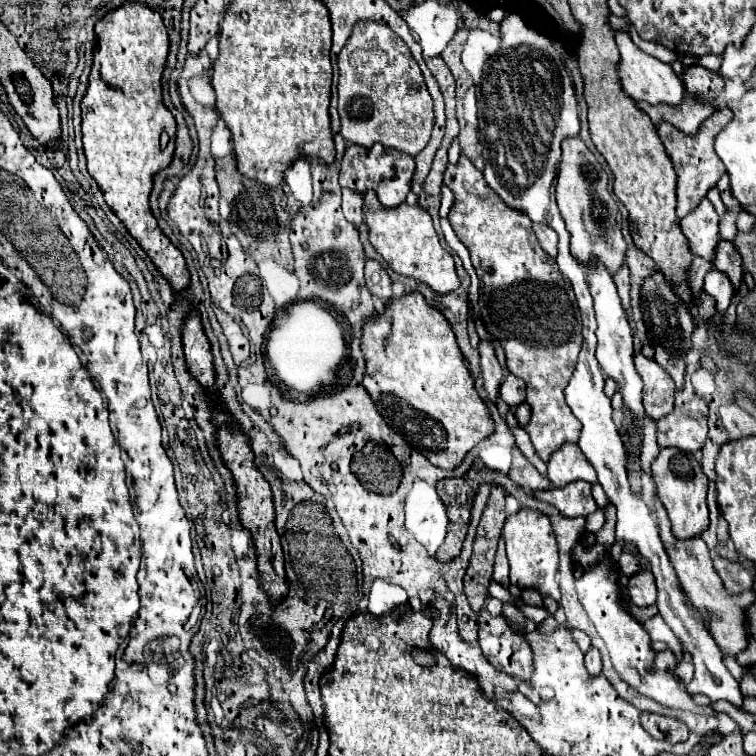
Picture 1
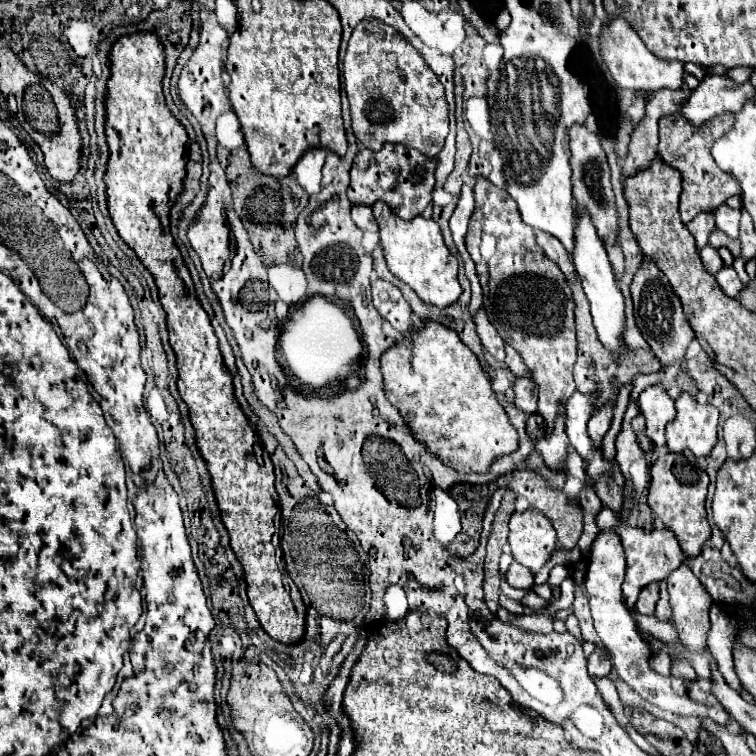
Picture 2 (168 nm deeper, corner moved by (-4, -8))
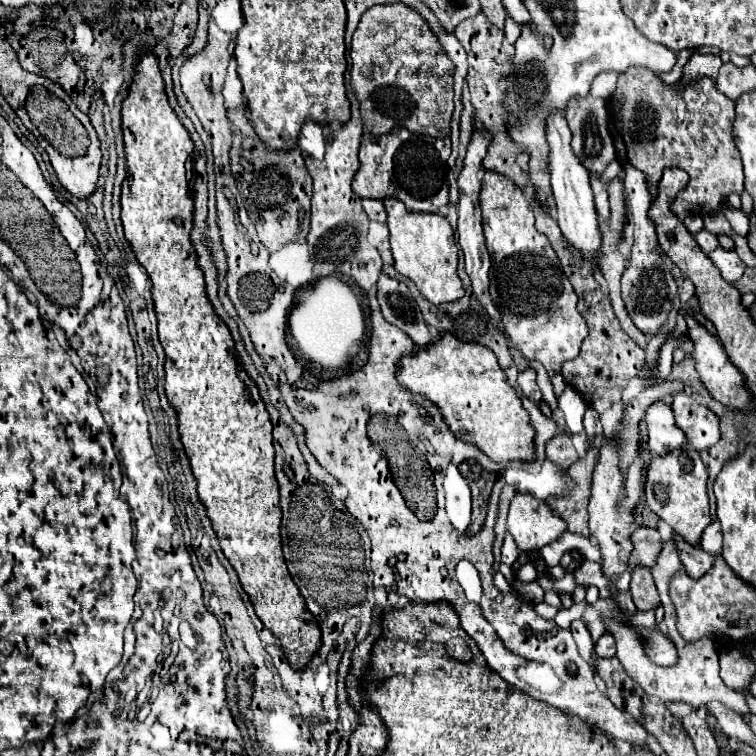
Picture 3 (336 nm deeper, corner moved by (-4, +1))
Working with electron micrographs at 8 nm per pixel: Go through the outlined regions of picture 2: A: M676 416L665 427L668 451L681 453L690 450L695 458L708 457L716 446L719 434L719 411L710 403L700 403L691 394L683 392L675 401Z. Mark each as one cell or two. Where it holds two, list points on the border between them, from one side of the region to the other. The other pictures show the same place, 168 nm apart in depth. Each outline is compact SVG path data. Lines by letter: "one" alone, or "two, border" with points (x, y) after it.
A: one

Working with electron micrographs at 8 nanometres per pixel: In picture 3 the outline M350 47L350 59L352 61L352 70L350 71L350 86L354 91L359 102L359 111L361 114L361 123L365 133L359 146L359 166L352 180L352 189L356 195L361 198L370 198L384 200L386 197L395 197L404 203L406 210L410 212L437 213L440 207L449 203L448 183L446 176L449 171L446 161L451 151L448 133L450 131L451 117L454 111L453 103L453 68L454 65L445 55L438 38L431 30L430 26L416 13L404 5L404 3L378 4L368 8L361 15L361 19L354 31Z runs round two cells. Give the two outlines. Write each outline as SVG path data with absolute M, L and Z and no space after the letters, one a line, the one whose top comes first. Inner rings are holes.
M404 3L378 4L368 8L354 31L350 47L352 70L350 86L359 102L361 123L365 133L383 135L396 127L405 127L416 135L429 135L433 138L448 136L453 103L454 65L445 55L438 38L430 26Z
M396 127L377 136L364 133L352 189L361 198L384 200L395 197L410 212L437 213L440 207L449 203L446 161L451 153L450 144L448 136L433 138L416 135L405 130L405 127Z

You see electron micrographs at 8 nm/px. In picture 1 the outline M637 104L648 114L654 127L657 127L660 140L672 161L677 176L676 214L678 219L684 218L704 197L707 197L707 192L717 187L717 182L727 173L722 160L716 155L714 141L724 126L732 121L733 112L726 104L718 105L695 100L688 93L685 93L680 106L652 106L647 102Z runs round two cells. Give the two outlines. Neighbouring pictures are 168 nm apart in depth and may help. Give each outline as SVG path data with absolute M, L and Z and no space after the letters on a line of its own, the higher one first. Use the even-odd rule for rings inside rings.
M685 93L684 101L680 103L680 106L652 106L647 102L638 102L637 104L648 114L654 127L659 127L662 123L671 124L685 136L695 136L700 131L702 124L718 107L718 104L715 103L695 100L688 93Z
M726 104L718 105L695 136L685 136L667 123L662 123L657 127L660 140L665 146L677 176L677 206L675 209L678 219L684 218L691 210L694 210L697 204L700 204L701 200L707 197L707 192L711 191L713 187L717 187L717 182L727 173L722 160L716 155L714 141L716 141L717 134L724 129L724 126L732 121L732 117L733 112L730 108L727 108Z

